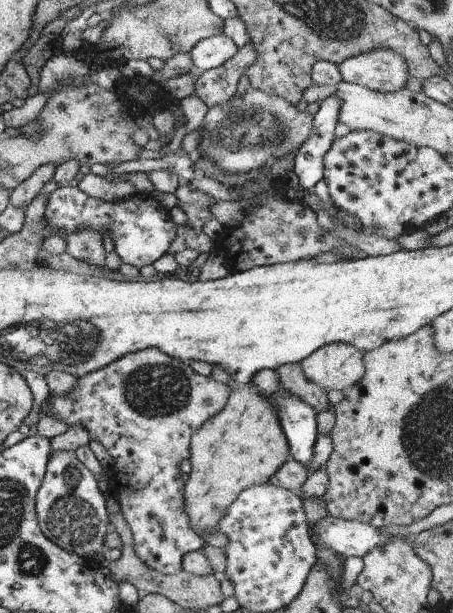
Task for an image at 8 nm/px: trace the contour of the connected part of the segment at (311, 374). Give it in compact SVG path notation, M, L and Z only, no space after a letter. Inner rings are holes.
M330 343L315 349L308 357L300 362L302 374L308 381L318 385L325 392L330 389L345 391L354 383L358 383L364 375L363 352L358 351L354 345L346 343Z

